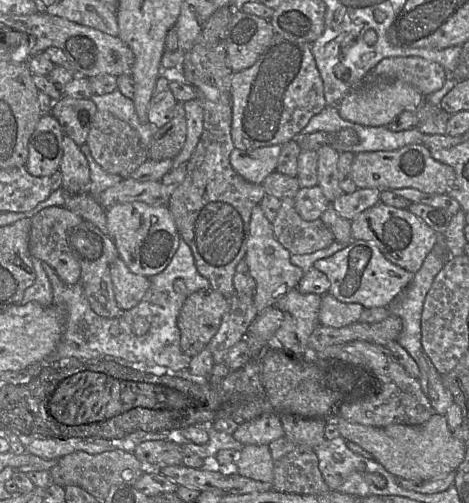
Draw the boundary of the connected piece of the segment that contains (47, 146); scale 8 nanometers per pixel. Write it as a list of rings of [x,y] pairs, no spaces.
[[[42,115],[29,141],[27,171],[37,177],[51,177],[60,168],[64,132],[53,115]]]

